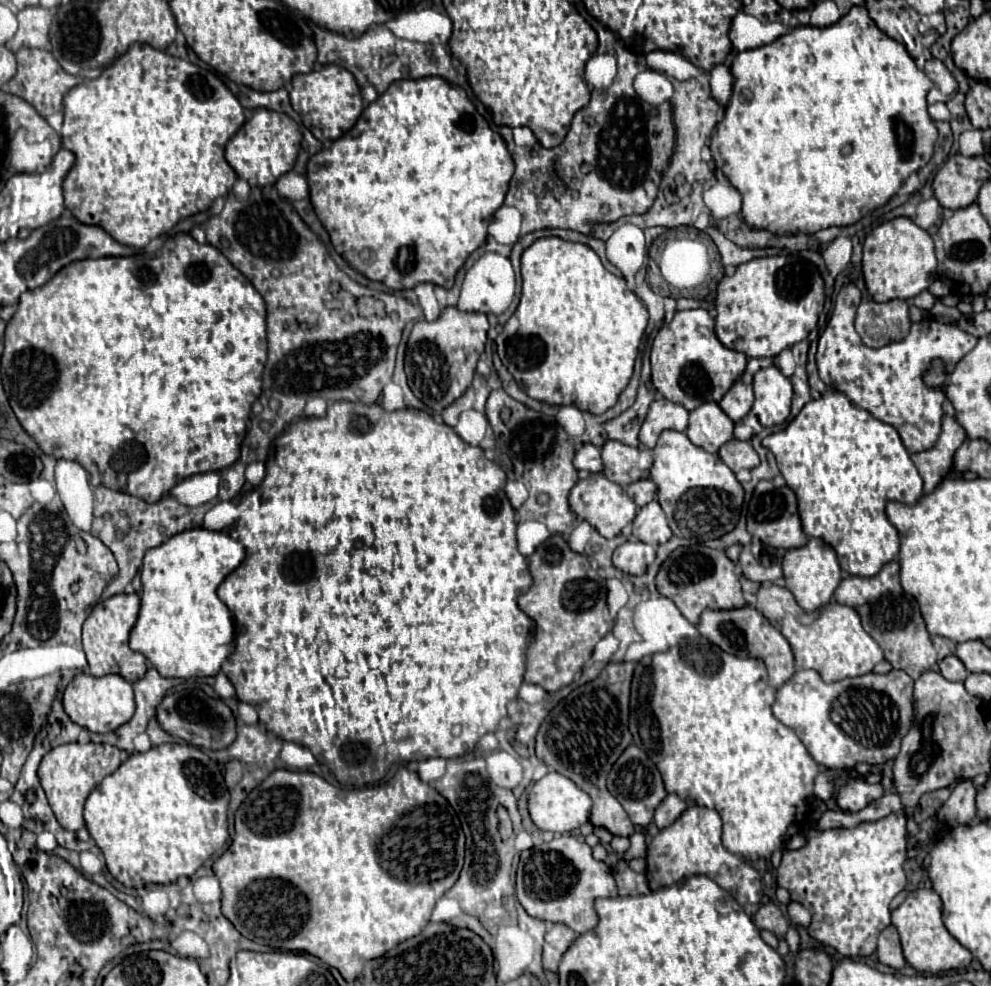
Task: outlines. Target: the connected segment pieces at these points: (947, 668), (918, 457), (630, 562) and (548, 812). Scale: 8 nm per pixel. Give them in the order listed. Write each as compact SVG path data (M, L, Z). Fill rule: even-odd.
M947 656L939 662L939 668L941 668L941 674L947 678L947 680L953 680L953 682L963 682L967 678L967 668L963 666L963 662L959 662L957 656Z
M943 416L943 430L931 450L911 454L921 478L923 492L929 494L935 486L953 470L953 454L965 440L965 430L957 424L953 416Z
M627 540L613 554L613 564L625 574L641 576L647 564L653 562L653 546L645 546L639 540ZM645 550L645 552L643 552Z
M549 772L541 780L537 780L529 792L529 814L539 830L551 830L557 834L571 832L589 820L589 812L591 812L589 794L579 790L575 782L571 782L559 772Z

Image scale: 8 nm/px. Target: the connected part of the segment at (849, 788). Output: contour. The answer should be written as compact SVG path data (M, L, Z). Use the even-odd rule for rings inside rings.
M855 778L855 780L849 780L849 784L843 784L839 788L837 804L841 810L857 812L881 796L883 796L881 784L867 784L863 778Z

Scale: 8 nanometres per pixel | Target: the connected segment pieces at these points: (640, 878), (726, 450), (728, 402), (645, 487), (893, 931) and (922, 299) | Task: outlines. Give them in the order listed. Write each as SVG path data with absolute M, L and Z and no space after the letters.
M619 860L619 864L615 866L615 882L619 888L619 896L635 896L651 892L645 874L633 872L625 860Z
M731 440L725 446L721 446L719 450L721 460L733 470L751 470L755 466L759 466L759 456L753 450L751 442L741 442L741 440Z
M743 374L733 388L723 396L719 402L723 412L733 420L741 420L753 406L753 386L751 386L751 374Z
M647 478L647 480L633 482L633 484L629 484L625 490L627 490L627 496L633 498L633 502L635 502L639 508L643 508L645 504L653 502L655 496L657 496L657 486L655 486L653 480L649 480L649 478Z
M887 926L881 936L879 936L879 944L877 944L877 956L879 962L885 966L891 966L895 970L901 970L905 966L905 958L901 952L901 944L899 944L899 934L895 926Z
M923 290L919 296L913 298L913 304L921 310L931 310L933 304L935 304L935 296L929 292L929 290Z

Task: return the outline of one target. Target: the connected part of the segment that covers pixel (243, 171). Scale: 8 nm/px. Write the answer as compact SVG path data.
M257 108L253 112L253 118L247 120L239 128L239 132L227 142L225 158L237 172L237 176L247 180L251 186L267 186L267 184L271 186L279 180L279 176L283 176L295 166L299 144L301 134L295 120L291 120L287 114L281 112Z

